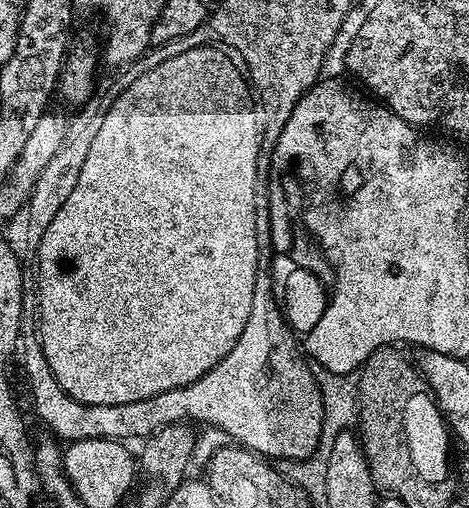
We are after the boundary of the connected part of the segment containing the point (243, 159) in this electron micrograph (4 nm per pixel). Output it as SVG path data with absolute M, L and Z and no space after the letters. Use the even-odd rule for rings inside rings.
M216 45L185 47L184 50L178 53L178 57L170 57L166 61L162 61L162 65L158 65L155 69L151 69L150 73L145 73L142 77L138 77L138 81L134 81L128 86L112 103L111 107L108 108L106 117L103 118L102 125L99 126L99 132L95 134L94 141L90 143L90 149L87 150L86 159L82 164L82 171L74 189L70 192L70 197L63 202L54 219L50 221L50 225L47 225L45 231L38 237L37 243L40 243L36 247L36 271L40 274L38 342L42 353L46 357L46 365L50 365L50 373L54 373L58 385L65 393L70 397L74 397L80 403L85 403L86 405L126 405L130 401L142 401L143 399L154 397L158 393L166 393L170 389L178 389L179 387L190 385L194 381L198 381L198 377L202 377L214 365L220 363L226 357L226 353L230 353L230 349L234 349L238 337L242 337L242 329L246 329L246 317L250 317L250 305L254 301L256 274L262 270L262 263L260 263L262 250L259 247L258 233L254 225L254 217L256 216L254 185L258 182L259 175L256 174L260 171L260 158L262 158L260 150L262 123L258 118L258 107L254 102L254 91L250 86L249 80L241 71L237 60L231 54L228 54L228 56L223 55L223 53L228 54Z

